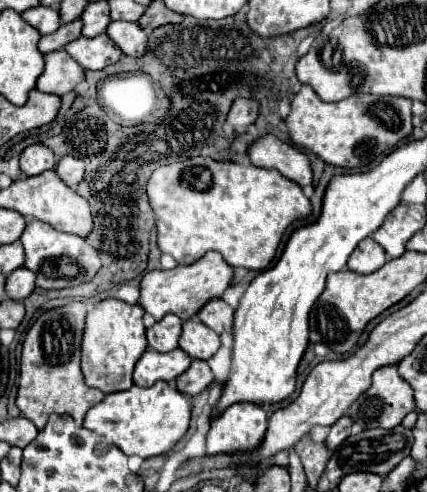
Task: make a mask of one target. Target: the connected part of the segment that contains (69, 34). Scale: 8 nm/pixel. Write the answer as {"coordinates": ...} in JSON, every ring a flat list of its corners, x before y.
{"coordinates":[[71,21,71,23,65,23,61,25,55,33,49,33,49,35,43,35,39,39,39,51,41,53,47,53,47,51,55,51,55,49,63,49,69,41,77,39,81,35,81,21]]}

